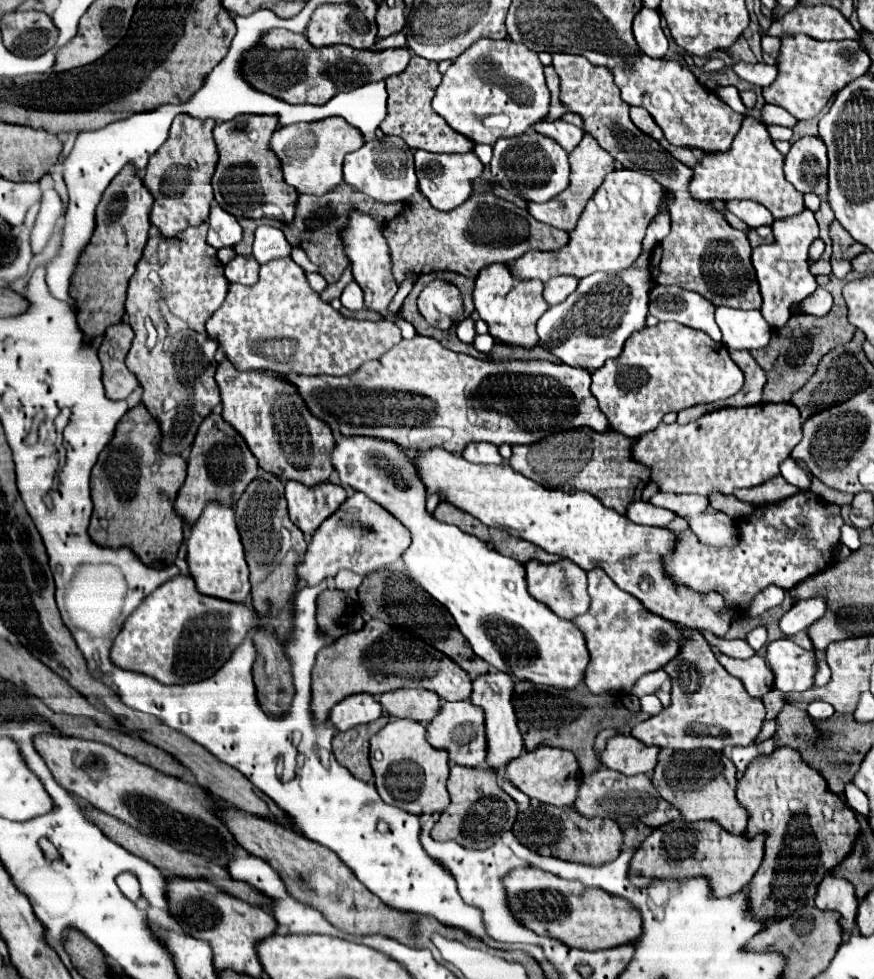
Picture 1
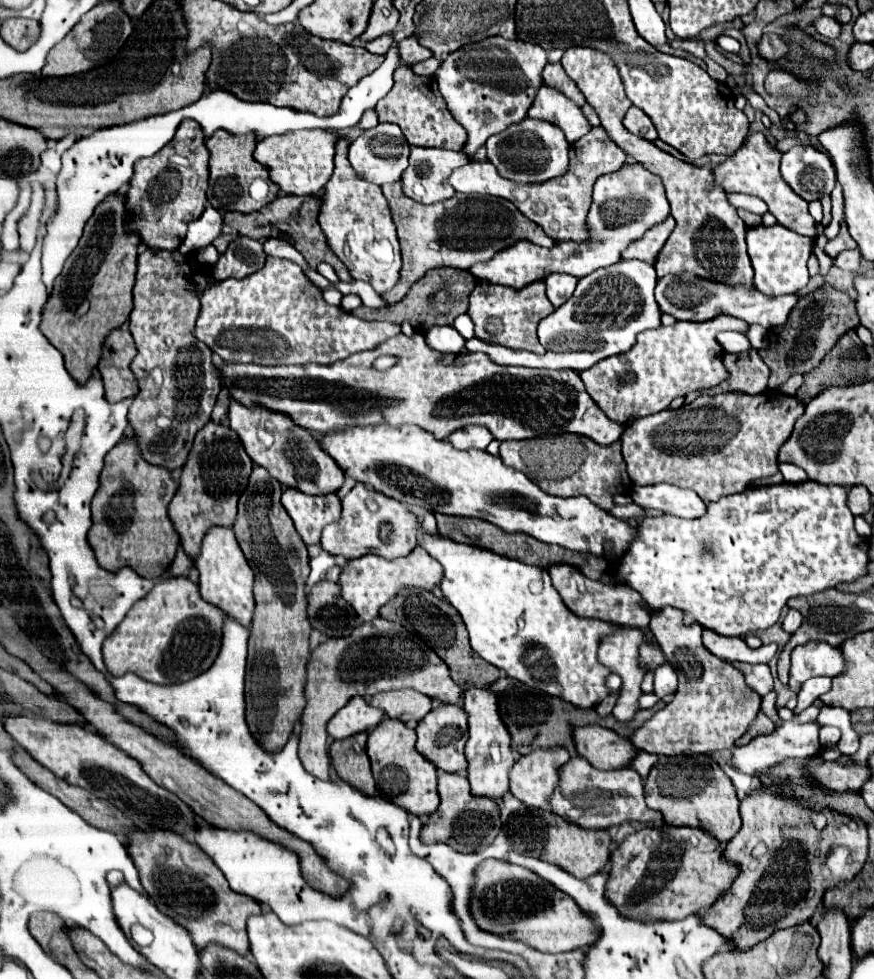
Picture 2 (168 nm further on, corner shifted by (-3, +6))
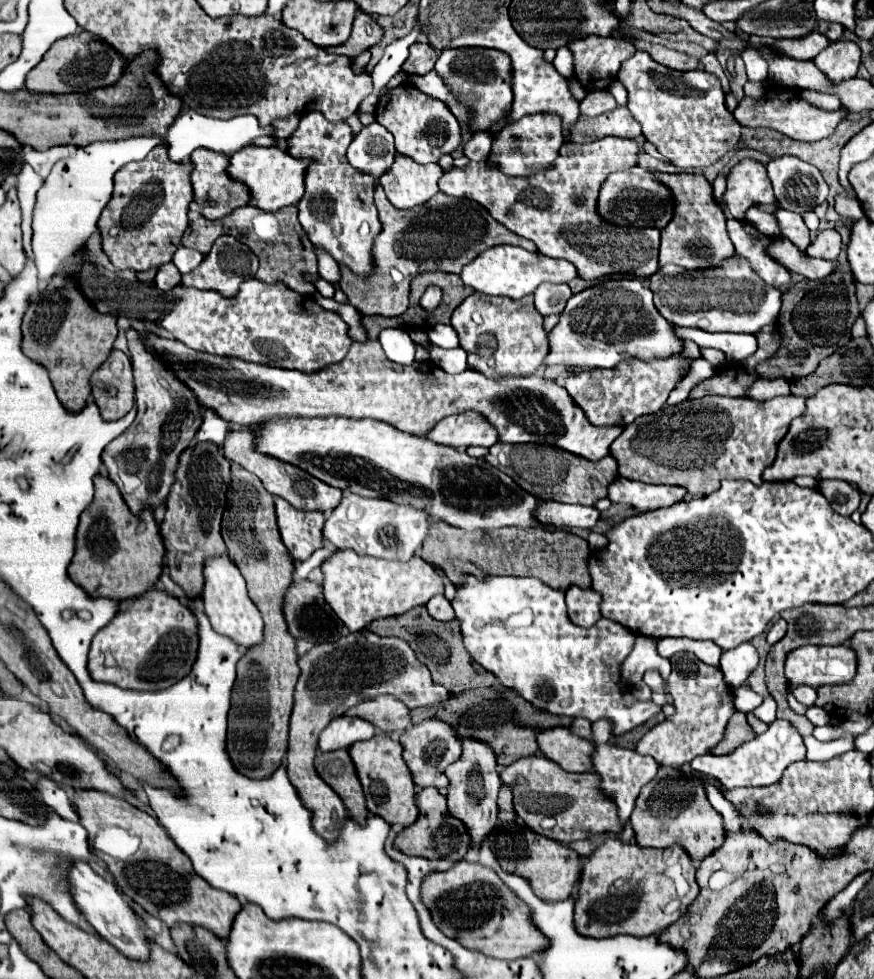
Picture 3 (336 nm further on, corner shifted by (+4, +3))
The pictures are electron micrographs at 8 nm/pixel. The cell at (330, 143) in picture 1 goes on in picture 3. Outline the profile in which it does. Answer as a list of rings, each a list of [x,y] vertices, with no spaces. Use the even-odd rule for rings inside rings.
[[[244,146],[236,154],[230,156],[228,164],[228,176],[232,180],[242,182],[250,192],[250,206],[256,206],[266,212],[276,212],[284,206],[298,204],[304,194],[304,172],[306,172],[308,160],[296,160],[286,150],[280,150],[278,146],[258,148],[258,146]]]

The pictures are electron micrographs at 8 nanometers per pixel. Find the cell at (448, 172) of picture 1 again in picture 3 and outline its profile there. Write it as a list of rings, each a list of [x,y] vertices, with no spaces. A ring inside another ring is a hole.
[[[398,154],[392,168],[388,168],[384,172],[384,176],[378,178],[378,184],[384,188],[386,198],[390,200],[392,206],[396,206],[400,210],[408,210],[408,208],[428,202],[438,192],[440,176],[442,176],[442,170],[438,164],[416,164],[414,160],[408,160]]]

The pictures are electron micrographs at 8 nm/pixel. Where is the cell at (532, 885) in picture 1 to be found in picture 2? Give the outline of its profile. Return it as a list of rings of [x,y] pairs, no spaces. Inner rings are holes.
[[[487,859],[479,867],[471,911],[481,929],[499,933],[503,937],[521,939],[527,945],[547,953],[587,949],[601,935],[595,919],[583,913],[567,893],[559,891],[531,869],[501,859]]]

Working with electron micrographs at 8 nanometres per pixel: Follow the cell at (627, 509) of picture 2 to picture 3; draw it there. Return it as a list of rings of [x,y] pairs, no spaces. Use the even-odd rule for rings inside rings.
[[[546,500],[536,508],[534,516],[542,526],[550,528],[594,528],[600,512],[594,506],[574,506]]]

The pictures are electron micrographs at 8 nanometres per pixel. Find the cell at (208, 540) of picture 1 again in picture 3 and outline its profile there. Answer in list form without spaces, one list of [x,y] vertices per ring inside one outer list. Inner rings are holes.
[[[228,556],[206,560],[204,580],[206,582],[204,582],[202,600],[204,600],[206,616],[210,618],[212,628],[218,634],[234,640],[240,646],[242,652],[262,644],[262,640],[264,640],[264,636],[262,636],[262,616],[260,616],[258,608],[254,606],[254,602],[250,600],[248,590],[246,590],[246,580],[242,578],[240,570],[232,564],[232,560],[228,560]]]

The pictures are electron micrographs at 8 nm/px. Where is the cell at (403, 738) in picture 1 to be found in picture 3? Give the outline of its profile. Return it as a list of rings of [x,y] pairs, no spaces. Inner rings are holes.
[[[376,734],[372,740],[356,742],[352,748],[348,748],[348,752],[354,762],[358,780],[364,788],[368,810],[384,818],[388,824],[402,824],[402,826],[414,824],[418,816],[418,808],[414,802],[416,792],[408,766],[404,764],[400,744],[390,740],[390,736],[386,734]]]

